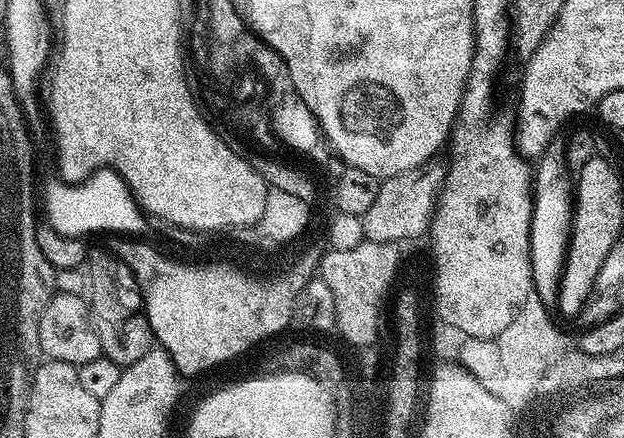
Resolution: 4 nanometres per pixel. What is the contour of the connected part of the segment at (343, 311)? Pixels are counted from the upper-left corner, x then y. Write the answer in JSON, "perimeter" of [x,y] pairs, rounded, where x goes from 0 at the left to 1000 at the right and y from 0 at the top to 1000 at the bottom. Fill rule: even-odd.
{"perimeter":[[[583,548],[566,562],[566,571],[530,566],[516,578],[508,621],[521,653],[534,662],[537,749],[559,783],[575,795],[606,779],[601,758],[603,710],[614,701],[614,685],[628,664],[620,644],[625,644],[630,607],[643,591],[639,571],[635,557]]]}

